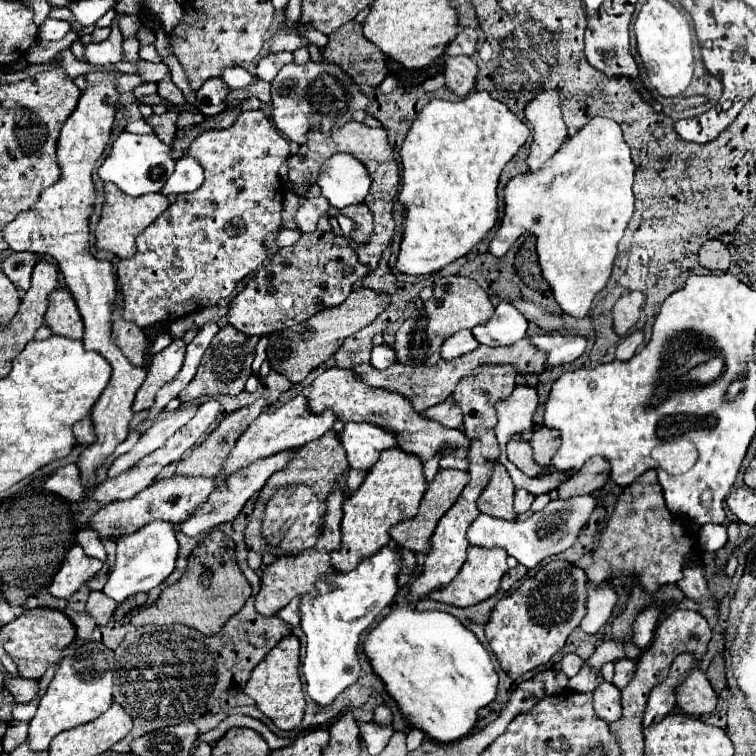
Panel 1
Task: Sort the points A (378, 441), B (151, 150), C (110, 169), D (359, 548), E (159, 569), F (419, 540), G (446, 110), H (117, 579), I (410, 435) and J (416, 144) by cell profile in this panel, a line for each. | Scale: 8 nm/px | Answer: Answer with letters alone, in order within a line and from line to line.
A
B C
D
E H
F
G J
I

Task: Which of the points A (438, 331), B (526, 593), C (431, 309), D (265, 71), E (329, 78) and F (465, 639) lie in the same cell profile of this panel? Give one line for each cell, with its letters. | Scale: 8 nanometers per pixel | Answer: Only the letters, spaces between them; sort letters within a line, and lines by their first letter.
A C
B
D
E
F

